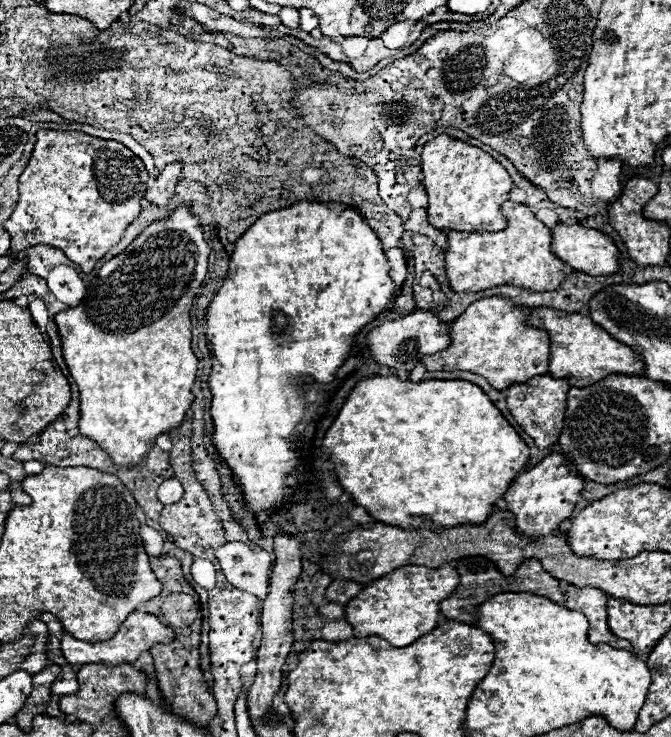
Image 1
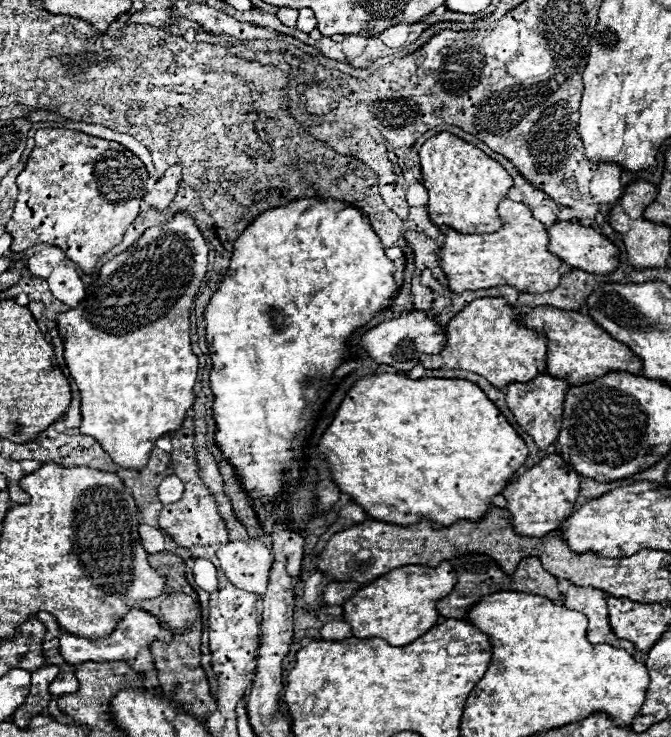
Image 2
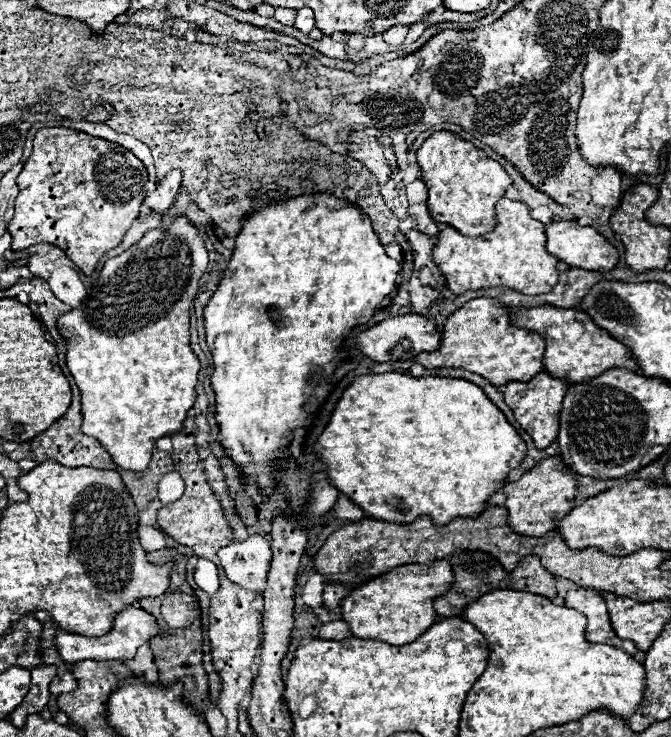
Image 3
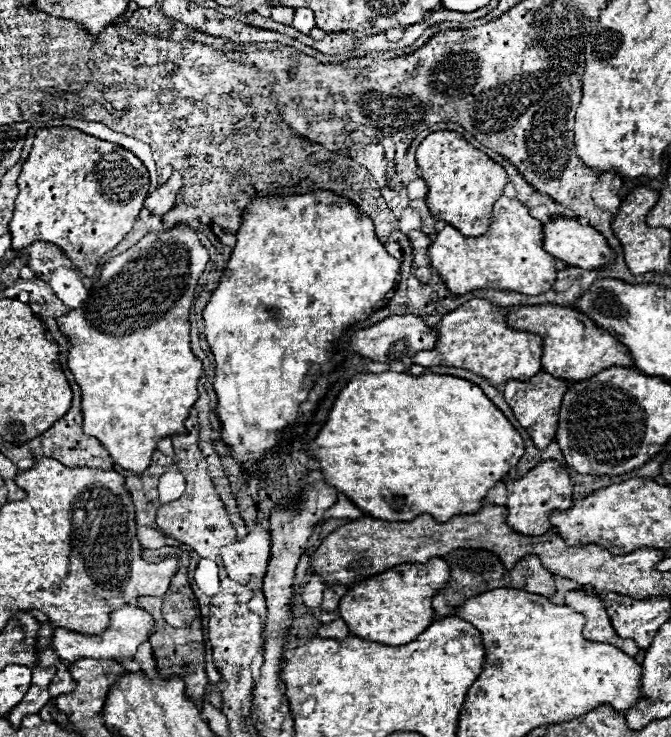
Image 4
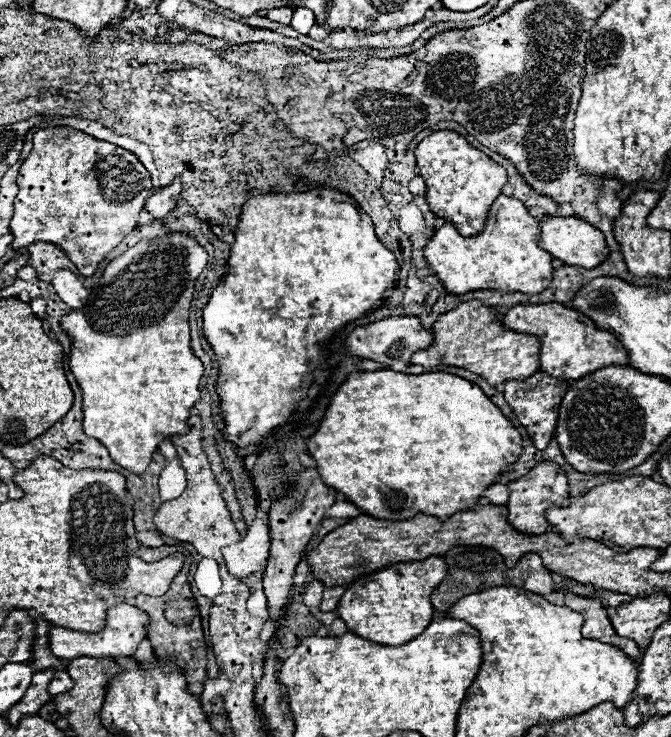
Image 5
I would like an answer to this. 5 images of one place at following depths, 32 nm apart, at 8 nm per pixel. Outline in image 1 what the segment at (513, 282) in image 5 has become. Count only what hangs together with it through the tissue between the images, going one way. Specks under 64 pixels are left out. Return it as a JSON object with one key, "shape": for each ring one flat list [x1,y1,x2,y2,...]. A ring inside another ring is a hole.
{"shape":[[506,200,500,212,508,222,504,230,484,234,446,232,448,248,444,250,444,268,450,278,450,288,454,292,480,292,496,284,512,284,532,292,556,290,566,274,562,272,564,264,550,252,550,230,534,218,534,212,526,204]]}

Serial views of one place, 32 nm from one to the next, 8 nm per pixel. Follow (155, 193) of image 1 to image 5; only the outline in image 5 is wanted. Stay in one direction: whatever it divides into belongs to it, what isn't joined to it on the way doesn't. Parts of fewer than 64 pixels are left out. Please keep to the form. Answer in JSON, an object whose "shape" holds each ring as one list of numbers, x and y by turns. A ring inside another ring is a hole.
{"shape":[[174,180,174,184,170,184,168,188,160,190,158,194,152,194,148,198,148,202,144,204,144,208,150,212,152,218,162,220,162,218,166,218,176,208,176,202,180,198,180,192,182,192,180,180]]}

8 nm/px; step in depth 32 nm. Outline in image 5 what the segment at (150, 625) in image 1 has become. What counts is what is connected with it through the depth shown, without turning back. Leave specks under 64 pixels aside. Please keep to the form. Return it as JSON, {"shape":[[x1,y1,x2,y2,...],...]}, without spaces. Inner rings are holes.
{"shape":[[116,604,106,612,106,626,96,632,96,634,88,634,88,632,76,632,76,630,68,630,68,628,60,628,60,626,52,626,48,632,48,640,50,640,50,650,54,656,62,658,62,660,72,660,74,656,92,656,92,658,118,658,118,656,134,656,136,646,142,642,142,638,146,636,146,624,148,624,148,616,146,612,138,610,136,606,130,604]]}

